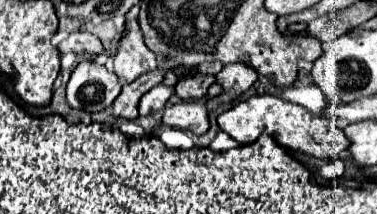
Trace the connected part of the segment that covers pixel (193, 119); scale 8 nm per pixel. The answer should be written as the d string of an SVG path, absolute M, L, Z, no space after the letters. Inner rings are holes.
M181 101L163 111L163 123L203 135L209 129L209 109L205 101Z

